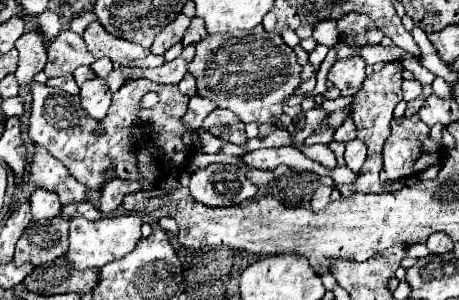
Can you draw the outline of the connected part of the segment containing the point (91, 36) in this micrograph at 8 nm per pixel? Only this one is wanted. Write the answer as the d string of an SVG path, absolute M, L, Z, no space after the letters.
M92 21L82 37L96 59L108 57L118 65L130 65L130 67L158 67L160 63L164 63L162 55L154 55L152 51L142 49L138 43L130 43L126 39L110 35L100 25L100 21Z

